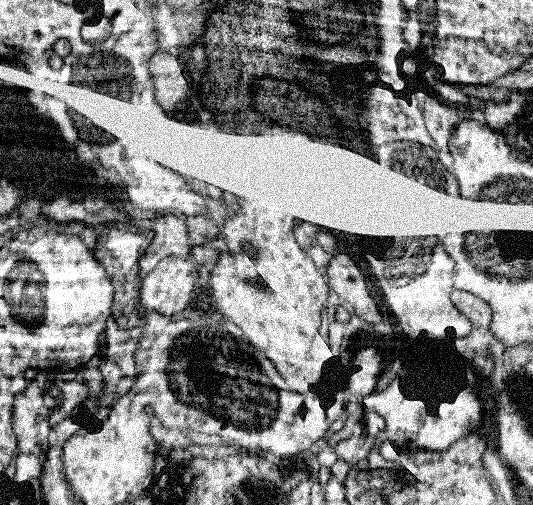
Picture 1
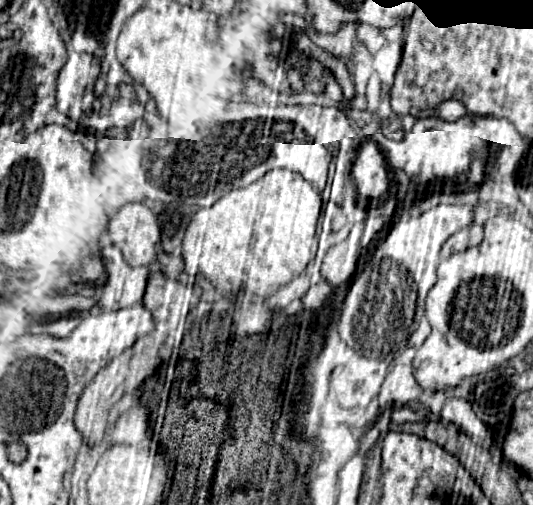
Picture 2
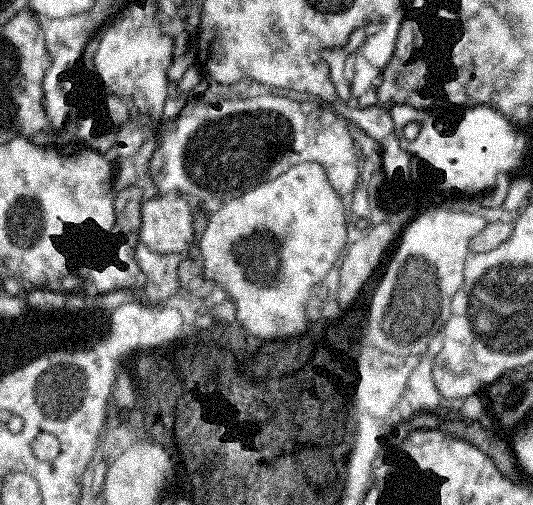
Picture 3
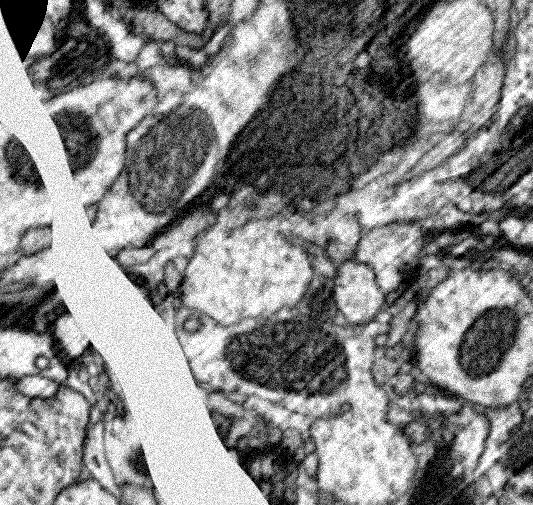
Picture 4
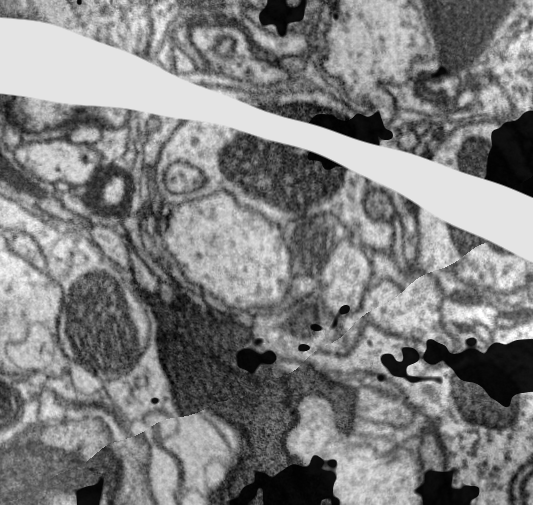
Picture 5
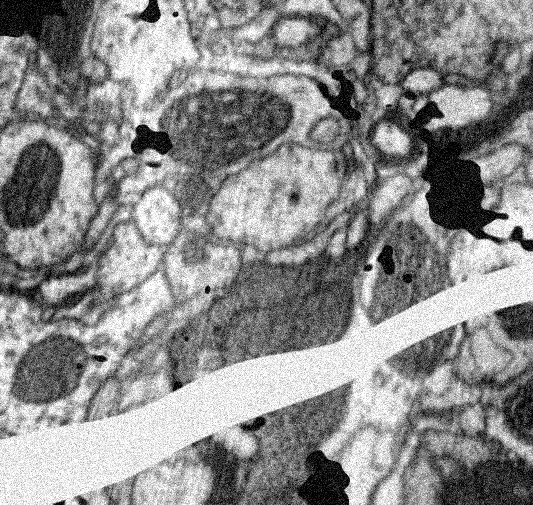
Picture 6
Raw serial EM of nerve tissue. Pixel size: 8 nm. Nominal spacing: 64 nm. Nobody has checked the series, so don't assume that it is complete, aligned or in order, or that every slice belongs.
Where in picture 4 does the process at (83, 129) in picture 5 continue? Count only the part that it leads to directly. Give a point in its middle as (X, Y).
(35, 386)

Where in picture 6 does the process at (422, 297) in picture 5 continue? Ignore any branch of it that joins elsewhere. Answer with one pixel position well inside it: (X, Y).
(121, 266)

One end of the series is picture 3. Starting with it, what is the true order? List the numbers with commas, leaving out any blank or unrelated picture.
3, 1, 2, 4, 6, 5

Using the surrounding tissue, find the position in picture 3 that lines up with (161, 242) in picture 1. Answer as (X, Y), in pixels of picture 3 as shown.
(149, 270)

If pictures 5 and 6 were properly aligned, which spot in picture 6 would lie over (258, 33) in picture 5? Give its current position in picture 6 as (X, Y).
(258, 19)

